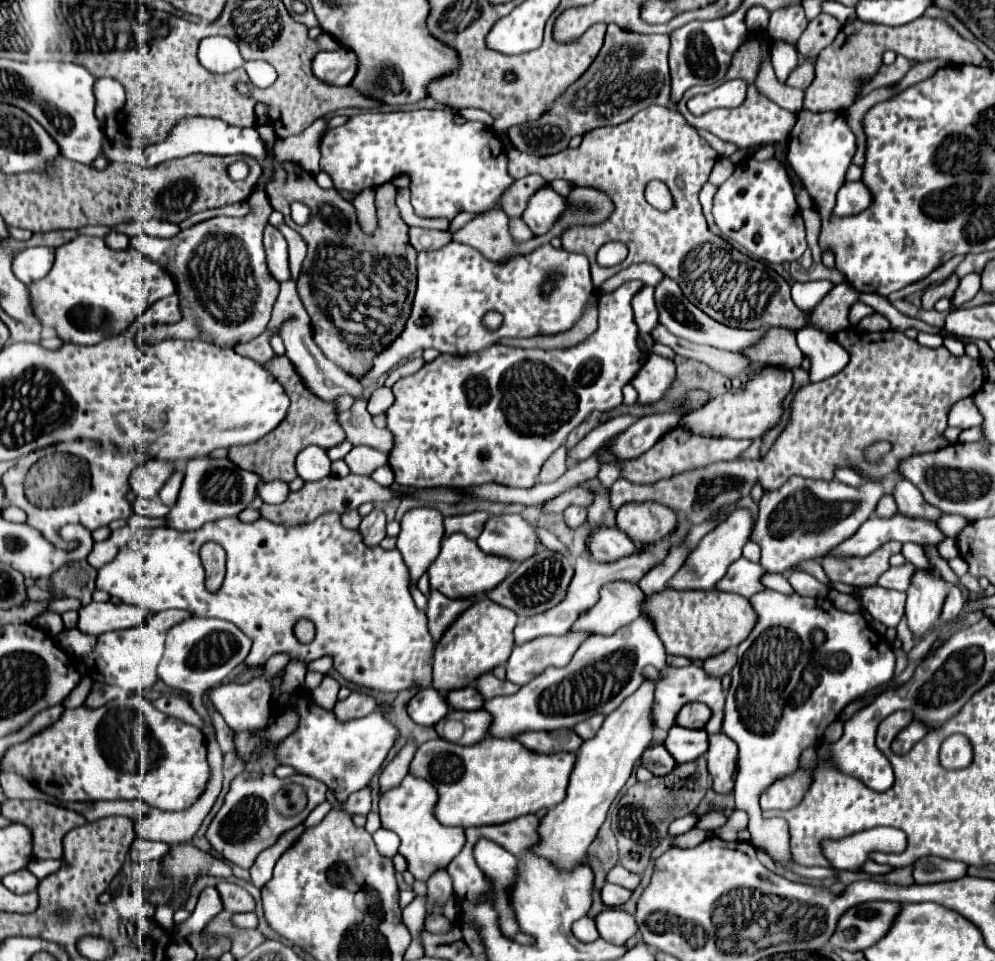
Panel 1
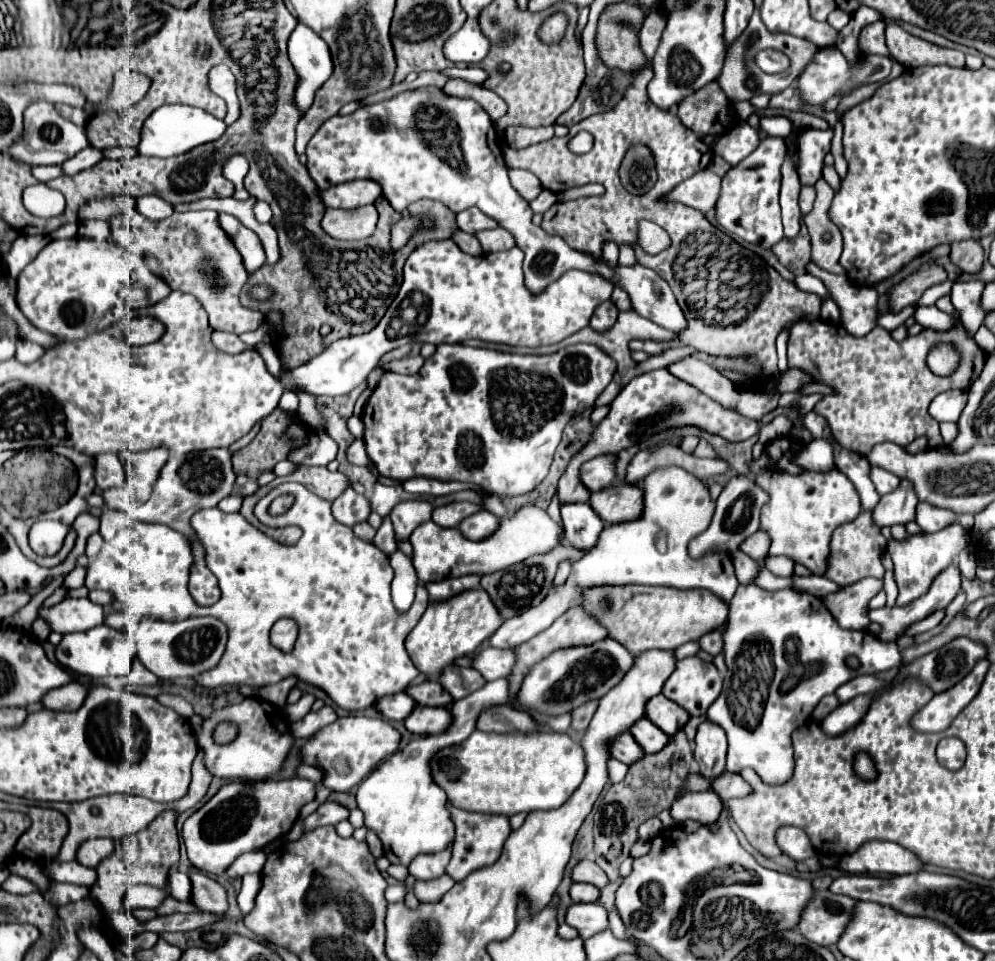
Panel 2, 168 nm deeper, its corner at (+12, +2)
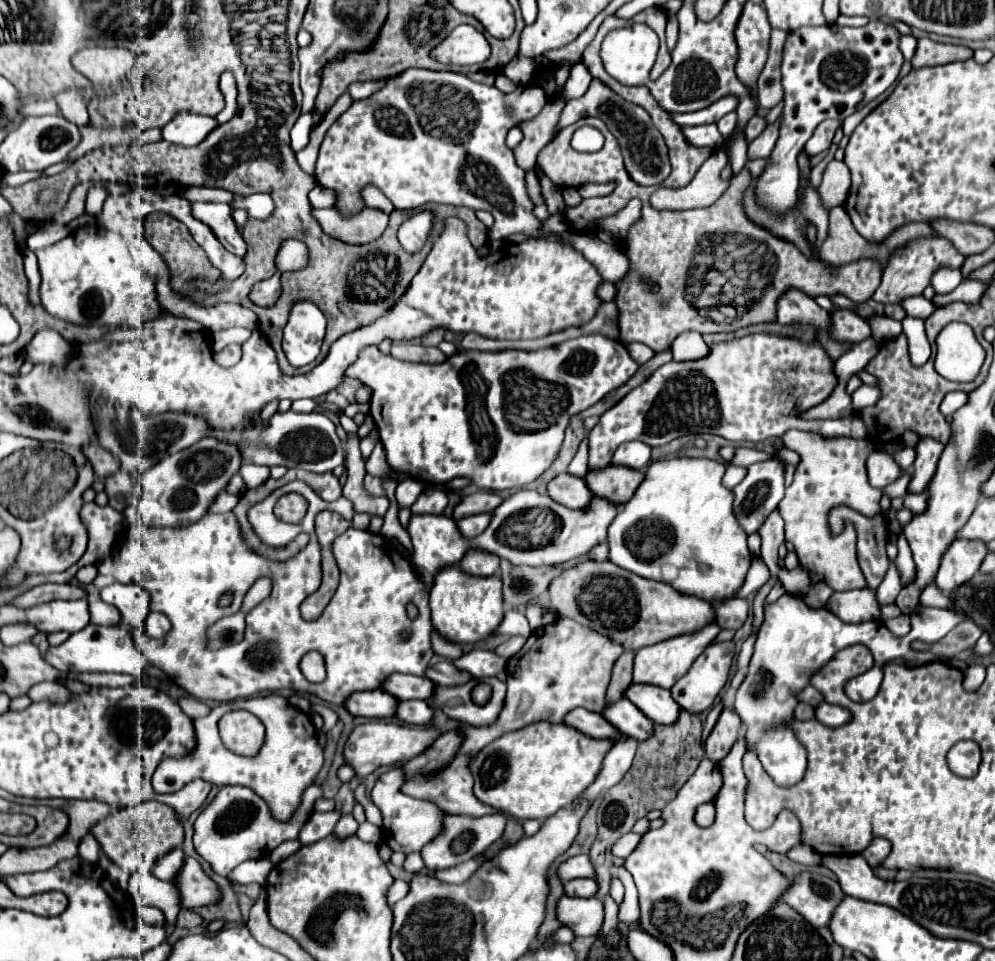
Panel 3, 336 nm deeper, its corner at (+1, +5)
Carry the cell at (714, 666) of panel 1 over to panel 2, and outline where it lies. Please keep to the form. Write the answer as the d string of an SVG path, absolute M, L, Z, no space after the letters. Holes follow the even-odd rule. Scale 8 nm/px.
M717 628L717 630L711 630L707 632L705 636L701 636L699 644L701 644L701 650L717 656L721 650L723 650L723 628Z

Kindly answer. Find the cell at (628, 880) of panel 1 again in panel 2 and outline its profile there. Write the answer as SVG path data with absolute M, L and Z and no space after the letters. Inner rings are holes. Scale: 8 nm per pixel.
M585 858L585 860L581 860L579 864L573 866L571 880L587 882L587 884L593 884L597 888L603 888L607 884L605 872L601 872L601 868L597 868L597 864L593 860L589 860L589 858Z

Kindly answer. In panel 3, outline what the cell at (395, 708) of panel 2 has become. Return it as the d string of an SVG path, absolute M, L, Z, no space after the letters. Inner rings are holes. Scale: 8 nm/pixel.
M372 691L372 693L352 693L344 707L352 715L362 715L368 719L384 719L396 715L398 699L386 691Z

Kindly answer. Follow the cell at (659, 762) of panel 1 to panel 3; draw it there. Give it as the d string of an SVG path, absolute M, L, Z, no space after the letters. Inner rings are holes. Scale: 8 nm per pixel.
M574 709L566 715L564 723L568 723L570 727L578 729L580 733L586 733L588 737L594 739L612 739L614 743L618 743L624 735L602 717L602 713L592 713L586 709Z

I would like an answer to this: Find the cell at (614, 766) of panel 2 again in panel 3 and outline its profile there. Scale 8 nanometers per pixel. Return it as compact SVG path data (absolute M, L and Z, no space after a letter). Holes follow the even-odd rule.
M628 737L626 741L616 743L616 745L606 753L606 757L604 757L604 761L602 761L602 769L600 769L596 781L594 781L594 783L586 789L586 793L584 793L586 799L590 799L590 801L596 799L602 791L618 785L618 783L624 779L624 775L628 773L628 769L630 769L630 765L632 765L632 759L634 759L634 753L636 753L636 745L638 745L638 743Z

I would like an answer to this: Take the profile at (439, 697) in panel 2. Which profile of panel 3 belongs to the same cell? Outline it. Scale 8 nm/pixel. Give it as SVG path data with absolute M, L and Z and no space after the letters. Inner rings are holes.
M392 675L386 683L384 683L384 691L392 693L394 697L400 697L400 701L404 699L422 699L428 701L434 693L434 683L428 677L416 677L416 675Z

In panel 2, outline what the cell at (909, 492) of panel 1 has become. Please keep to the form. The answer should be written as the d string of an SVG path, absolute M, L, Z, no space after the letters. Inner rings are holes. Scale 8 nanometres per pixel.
M871 466L871 470L869 470L869 478L871 478L871 482L875 484L875 490L883 496L883 494L889 494L893 488L897 488L897 484L899 484L899 478L895 476L895 474L891 474L891 472L887 472L887 470L883 470L883 468L879 468L879 466Z

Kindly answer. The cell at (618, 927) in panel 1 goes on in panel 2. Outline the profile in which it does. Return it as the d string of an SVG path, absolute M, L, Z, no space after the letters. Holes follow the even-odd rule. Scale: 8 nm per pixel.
M597 902L571 904L567 908L565 922L569 926L573 926L579 932L579 938L583 938L583 940L591 938L593 934L597 934L597 932L601 932L601 930L605 930L609 926L607 910Z

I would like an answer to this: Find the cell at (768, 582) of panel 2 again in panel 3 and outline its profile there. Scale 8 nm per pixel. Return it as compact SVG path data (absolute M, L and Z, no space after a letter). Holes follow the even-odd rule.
M756 557L756 559L752 561L752 565L750 565L750 571L748 571L748 575L746 575L746 583L744 583L744 587L740 589L738 597L748 597L750 593L758 591L768 579L770 579L768 567L764 565L764 561L760 561L760 557Z

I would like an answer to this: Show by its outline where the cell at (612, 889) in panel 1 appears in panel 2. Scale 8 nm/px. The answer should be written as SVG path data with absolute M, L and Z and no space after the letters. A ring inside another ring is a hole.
M571 884L569 896L573 902L597 902L599 890L593 884Z

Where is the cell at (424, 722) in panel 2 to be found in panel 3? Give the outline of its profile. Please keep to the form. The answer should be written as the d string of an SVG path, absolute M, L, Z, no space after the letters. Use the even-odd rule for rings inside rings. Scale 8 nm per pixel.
M400 701L396 717L410 725L430 725L434 719L434 709L426 701Z

